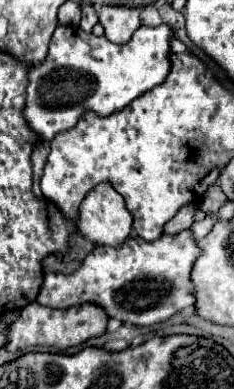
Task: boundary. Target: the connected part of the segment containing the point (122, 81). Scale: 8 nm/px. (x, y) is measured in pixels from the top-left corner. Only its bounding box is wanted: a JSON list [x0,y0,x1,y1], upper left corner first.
[27,24,175,140]

